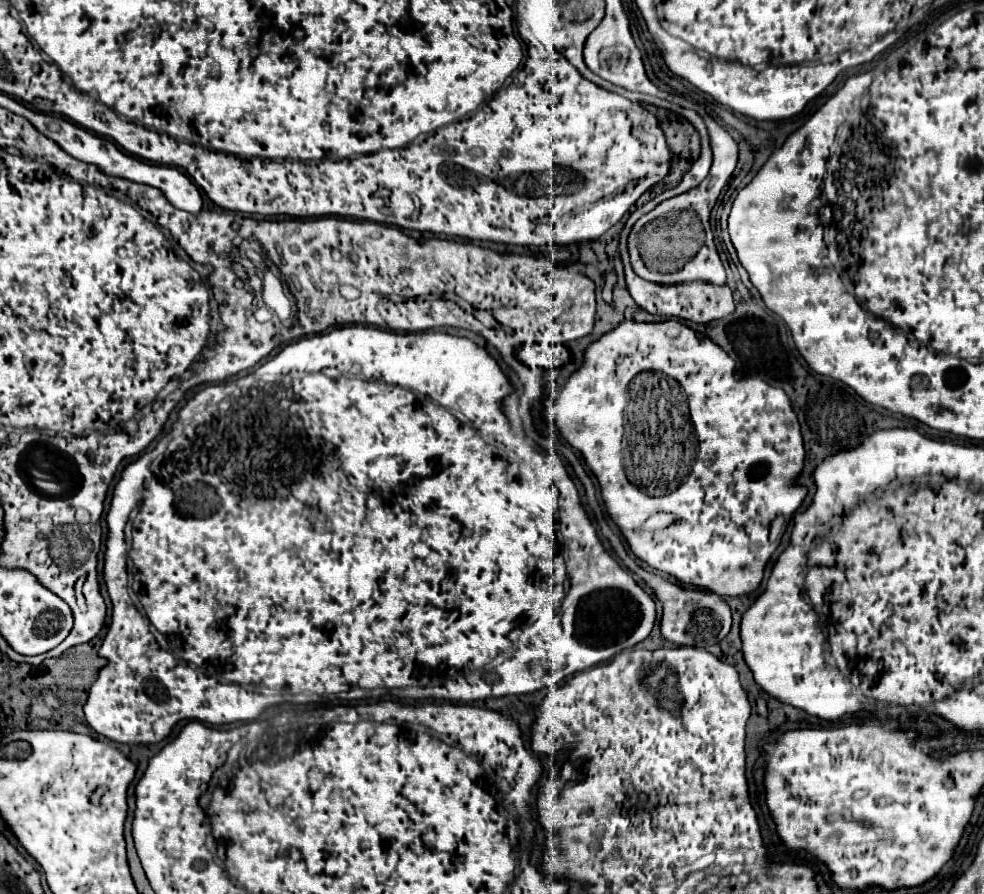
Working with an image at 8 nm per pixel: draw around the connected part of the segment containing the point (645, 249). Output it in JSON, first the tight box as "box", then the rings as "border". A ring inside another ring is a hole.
{"box":[628,122,738,286],"border":[[[706,122],[710,144],[714,152],[714,164],[706,180],[686,194],[662,202],[656,210],[646,214],[630,232],[628,248],[634,272],[654,284],[684,284],[692,280],[704,280],[716,286],[726,284],[726,272],[718,256],[710,230],[710,212],[720,196],[720,190],[730,180],[738,164],[738,142],[718,122]]]}

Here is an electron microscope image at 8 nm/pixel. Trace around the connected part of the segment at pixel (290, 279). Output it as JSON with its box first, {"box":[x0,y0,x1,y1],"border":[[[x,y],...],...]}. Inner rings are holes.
{"box":[246,216,596,378],"border":[[[326,216],[326,218],[310,218],[310,220],[300,220],[300,218],[286,218],[286,220],[260,220],[260,224],[276,224],[276,240],[268,240],[268,236],[260,236],[260,232],[252,232],[252,224],[246,224],[246,232],[266,250],[268,258],[280,268],[284,280],[288,282],[288,290],[290,294],[296,298],[296,324],[292,324],[292,328],[288,328],[284,332],[284,338],[288,340],[296,340],[300,336],[306,336],[306,334],[316,334],[320,330],[326,330],[330,326],[344,326],[344,324],[366,324],[366,326],[378,326],[378,328],[384,328],[384,330],[400,330],[400,332],[422,332],[422,330],[428,330],[428,328],[438,328],[438,326],[454,326],[454,328],[466,328],[466,330],[472,330],[480,336],[484,336],[488,342],[492,342],[502,358],[514,368],[514,372],[518,372],[520,378],[525,375],[526,366],[514,358],[514,352],[516,352],[516,344],[526,344],[526,342],[534,342],[534,344],[541,344],[543,349],[552,349],[552,344],[555,344],[555,356],[556,348],[558,346],[566,346],[572,340],[578,340],[578,338],[584,338],[592,332],[594,328],[594,316],[596,316],[596,296],[594,296],[594,282],[590,278],[586,278],[584,274],[580,274],[574,266],[570,268],[554,268],[550,266],[550,262],[546,258],[532,258],[532,256],[516,256],[516,254],[498,254],[494,250],[488,250],[488,248],[480,248],[480,246],[472,246],[472,244],[460,244],[460,242],[448,242],[448,240],[436,240],[436,238],[430,238],[430,240],[424,240],[424,242],[418,242],[406,234],[402,234],[400,230],[392,228],[392,226],[386,226],[386,224],[378,224],[378,222],[358,222],[358,220],[344,220],[344,218],[336,218],[336,216]],[[322,272],[332,272],[336,274],[340,280],[336,286],[326,286],[320,276]],[[342,284],[350,284],[354,288],[360,290],[360,296],[356,300],[346,300],[342,294],[340,294],[340,286]],[[476,312],[490,312],[492,318],[496,322],[492,322],[490,326],[482,324],[476,316]]]}

